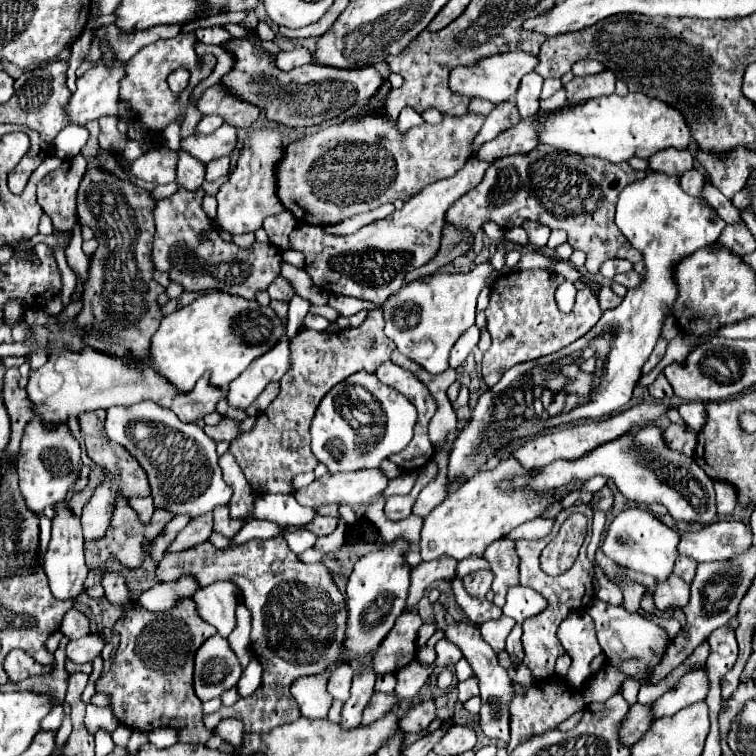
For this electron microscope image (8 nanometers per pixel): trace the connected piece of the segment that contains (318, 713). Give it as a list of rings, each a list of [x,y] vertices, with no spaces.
[[[337,665],[329,667],[325,673],[315,677],[301,677],[291,685],[291,695],[295,697],[301,715],[309,719],[323,719],[331,707],[331,695],[327,693],[327,677]]]

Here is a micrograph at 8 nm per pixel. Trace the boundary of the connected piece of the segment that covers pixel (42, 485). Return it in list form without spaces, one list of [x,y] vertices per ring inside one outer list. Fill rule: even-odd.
[[[35,417],[31,419],[31,423],[27,423],[21,439],[17,471],[21,495],[25,497],[25,503],[33,513],[41,513],[45,507],[65,499],[67,489],[79,475],[79,455],[79,443],[71,437],[67,425],[61,425],[55,431],[45,431]]]

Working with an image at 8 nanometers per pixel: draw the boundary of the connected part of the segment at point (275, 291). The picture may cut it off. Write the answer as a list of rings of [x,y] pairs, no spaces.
[[[277,275],[275,281],[267,287],[267,293],[269,293],[271,299],[283,299],[283,301],[289,301],[289,299],[295,295],[295,289],[293,289],[293,285],[291,285],[285,277]]]

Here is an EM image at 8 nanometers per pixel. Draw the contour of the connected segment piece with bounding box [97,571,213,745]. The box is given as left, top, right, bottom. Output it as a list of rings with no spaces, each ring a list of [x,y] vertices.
[[[103,571],[101,585],[105,589],[105,599],[111,605],[121,607],[121,617],[115,623],[115,631],[121,637],[121,645],[115,653],[111,669],[99,677],[97,691],[111,695],[113,715],[119,719],[119,723],[125,723],[129,729],[149,733],[159,727],[171,727],[177,731],[179,743],[205,745],[213,731],[205,729],[201,701],[193,691],[193,655],[199,649],[199,645],[213,635],[213,627],[199,617],[193,599],[185,599],[175,609],[165,613],[149,613],[147,609],[139,607],[137,599],[133,599],[125,575],[119,571]]]

